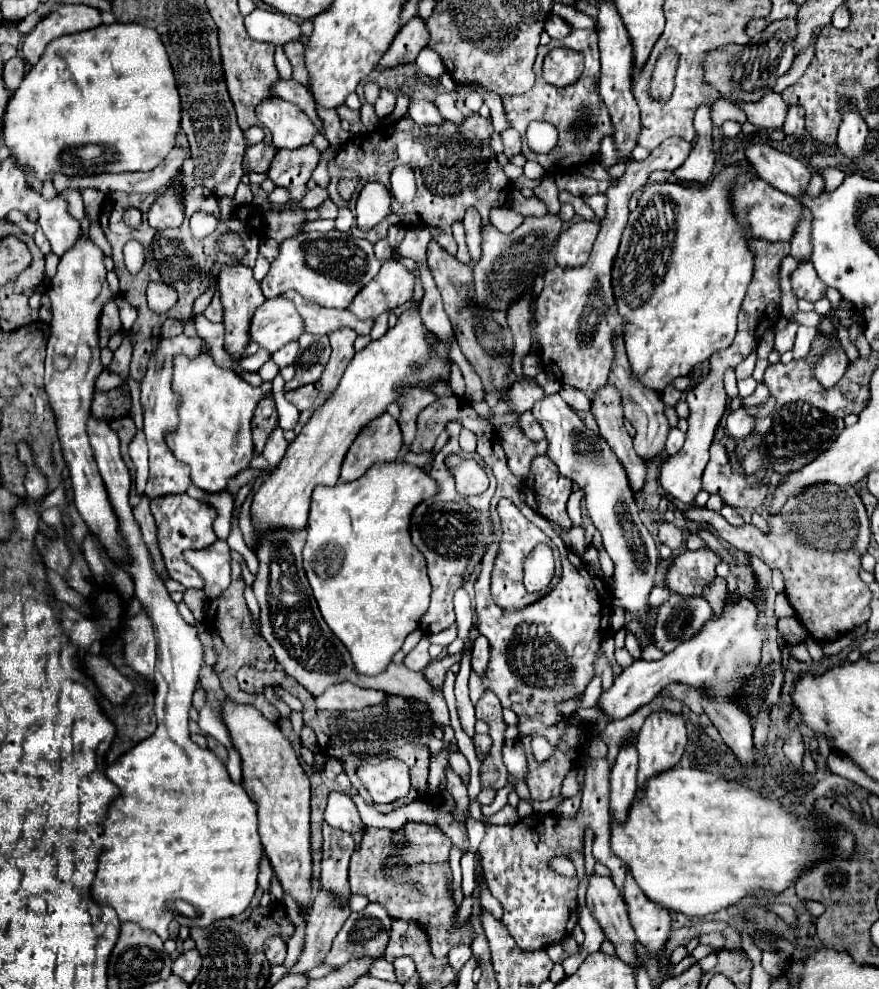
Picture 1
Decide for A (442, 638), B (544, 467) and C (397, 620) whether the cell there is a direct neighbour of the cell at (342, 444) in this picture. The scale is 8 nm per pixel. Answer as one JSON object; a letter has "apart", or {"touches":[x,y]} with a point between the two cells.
{"A":"apart","B":"apart","C":{"touches":[311,499]}}

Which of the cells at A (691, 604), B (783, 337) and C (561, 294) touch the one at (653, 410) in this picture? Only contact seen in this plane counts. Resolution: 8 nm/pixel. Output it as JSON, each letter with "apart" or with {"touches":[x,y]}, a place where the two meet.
{"A":"apart","B":"apart","C":{"touches":[613,357]}}

